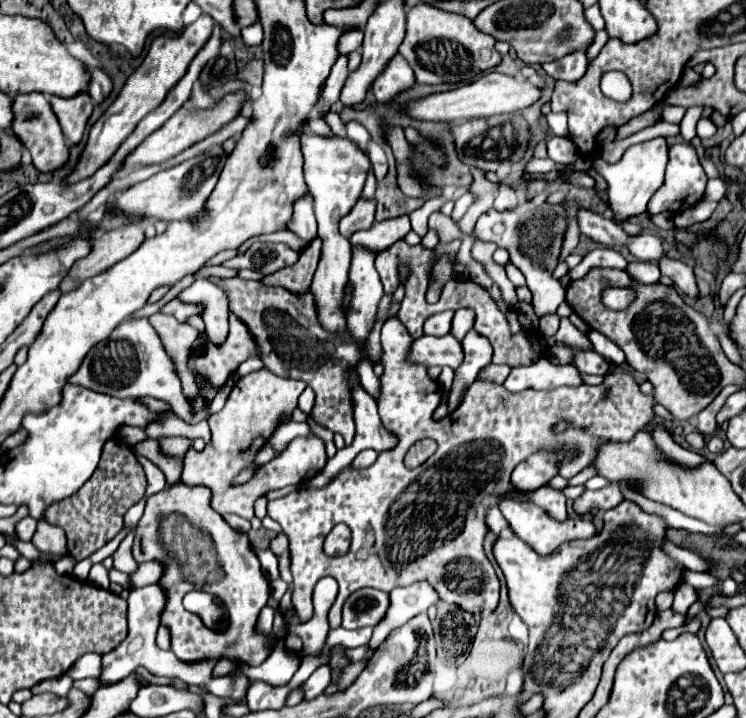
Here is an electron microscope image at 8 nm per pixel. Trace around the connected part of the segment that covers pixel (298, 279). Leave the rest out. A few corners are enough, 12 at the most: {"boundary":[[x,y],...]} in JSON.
{"boundary":[[322,239],[300,251],[262,283],[284,283],[294,295],[308,293],[322,255]]}

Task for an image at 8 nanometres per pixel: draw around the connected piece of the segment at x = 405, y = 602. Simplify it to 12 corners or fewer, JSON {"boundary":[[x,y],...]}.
{"boundary":[[428,581],[390,593],[388,615],[374,627],[370,653],[388,633],[438,601]]}

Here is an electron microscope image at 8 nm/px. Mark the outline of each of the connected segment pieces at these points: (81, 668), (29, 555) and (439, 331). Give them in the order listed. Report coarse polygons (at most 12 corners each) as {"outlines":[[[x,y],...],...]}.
{"outlines":[[[86,653],[68,669],[72,679],[96,677],[100,655]],[[16,541],[16,549],[26,559],[48,557],[56,561],[58,557],[40,553],[32,543]],[[452,311],[436,313],[424,323],[424,335],[450,333]]]}

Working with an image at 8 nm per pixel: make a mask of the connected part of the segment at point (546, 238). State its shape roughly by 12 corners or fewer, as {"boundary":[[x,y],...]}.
{"boundary":[[530,203],[490,209],[476,239],[510,251],[538,317],[556,313],[566,291],[552,277],[562,209]]}

